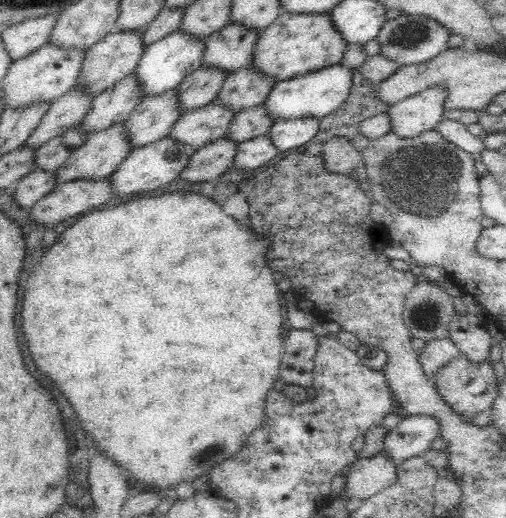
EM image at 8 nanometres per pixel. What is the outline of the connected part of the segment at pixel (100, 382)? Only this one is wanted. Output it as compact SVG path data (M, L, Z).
M173 193L142 197L84 214L82 219L74 222L58 237L58 241L50 247L48 255L42 257L40 265L36 265L28 279L28 289L24 291L20 311L20 327L26 339L30 361L70 401L80 427L96 443L95 451L111 459L121 469L127 469L132 475L131 479L143 483L149 487L146 488L148 490L168 489L206 475L214 465L242 451L246 438L263 421L267 393L279 377L287 326L283 293L276 286L276 272L265 262L270 242L264 235L252 233L248 226L240 229L219 205L203 195Z

